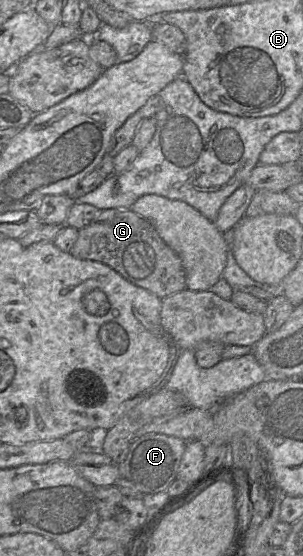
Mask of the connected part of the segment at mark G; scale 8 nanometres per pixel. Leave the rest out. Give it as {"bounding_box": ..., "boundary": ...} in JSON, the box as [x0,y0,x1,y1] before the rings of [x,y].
{"bounding_box":[71,209,186,299],"boundary":[[[99,209],[94,219],[78,231],[71,251],[78,259],[102,262],[130,283],[160,299],[186,288],[185,270],[178,254],[159,236],[151,222],[129,209]]]}

